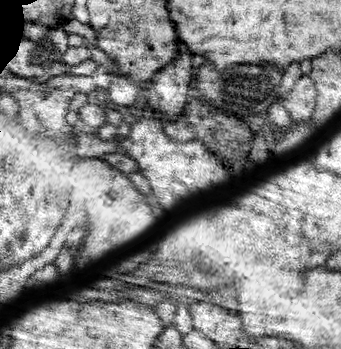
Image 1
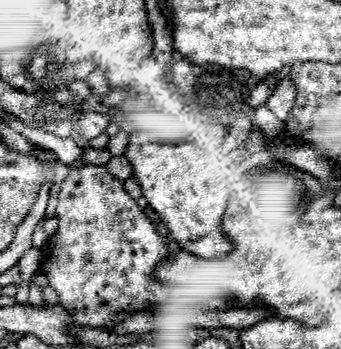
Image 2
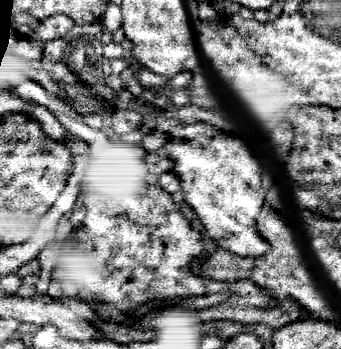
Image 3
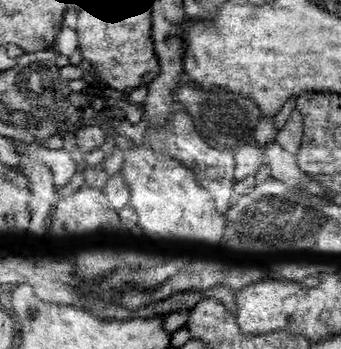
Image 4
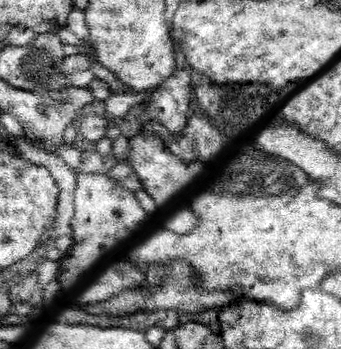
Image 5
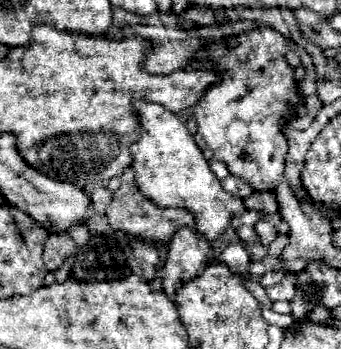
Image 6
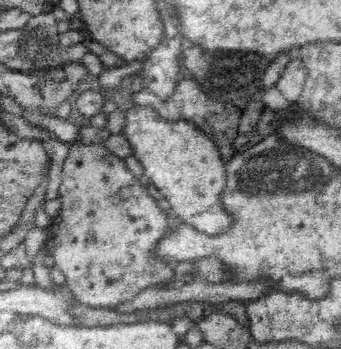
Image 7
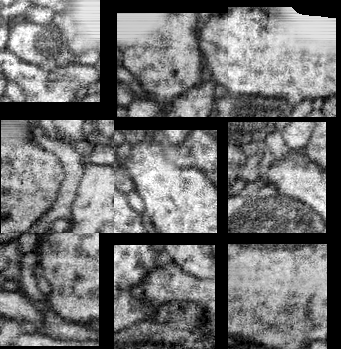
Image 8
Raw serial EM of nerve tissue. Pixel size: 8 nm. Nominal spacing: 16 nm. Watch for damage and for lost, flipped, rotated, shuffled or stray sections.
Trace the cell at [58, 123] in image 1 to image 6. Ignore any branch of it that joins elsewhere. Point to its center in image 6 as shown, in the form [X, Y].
[310, 238]

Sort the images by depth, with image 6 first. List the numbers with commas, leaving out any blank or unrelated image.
6, 1, 8, 5, 7, 2, 3, 4

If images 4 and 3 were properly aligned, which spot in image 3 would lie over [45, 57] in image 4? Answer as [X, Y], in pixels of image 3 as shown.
[91, 32]

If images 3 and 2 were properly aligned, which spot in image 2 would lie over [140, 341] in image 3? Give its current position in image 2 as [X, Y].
[120, 345]

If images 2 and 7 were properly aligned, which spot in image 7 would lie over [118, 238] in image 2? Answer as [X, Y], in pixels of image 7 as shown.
[122, 216]

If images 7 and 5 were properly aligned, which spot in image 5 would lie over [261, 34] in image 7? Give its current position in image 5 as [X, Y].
[269, 66]

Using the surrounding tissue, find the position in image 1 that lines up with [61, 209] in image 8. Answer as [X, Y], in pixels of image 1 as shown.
[74, 215]

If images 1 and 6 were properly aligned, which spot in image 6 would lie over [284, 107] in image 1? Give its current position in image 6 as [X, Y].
[73, 241]

